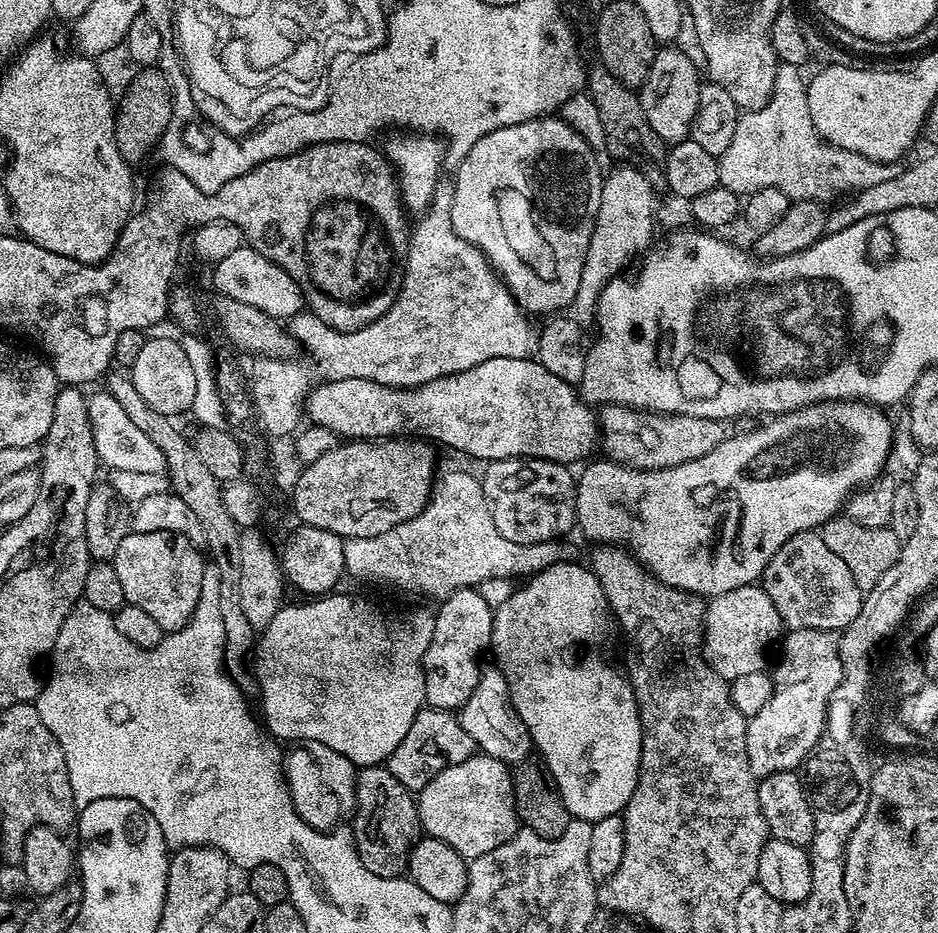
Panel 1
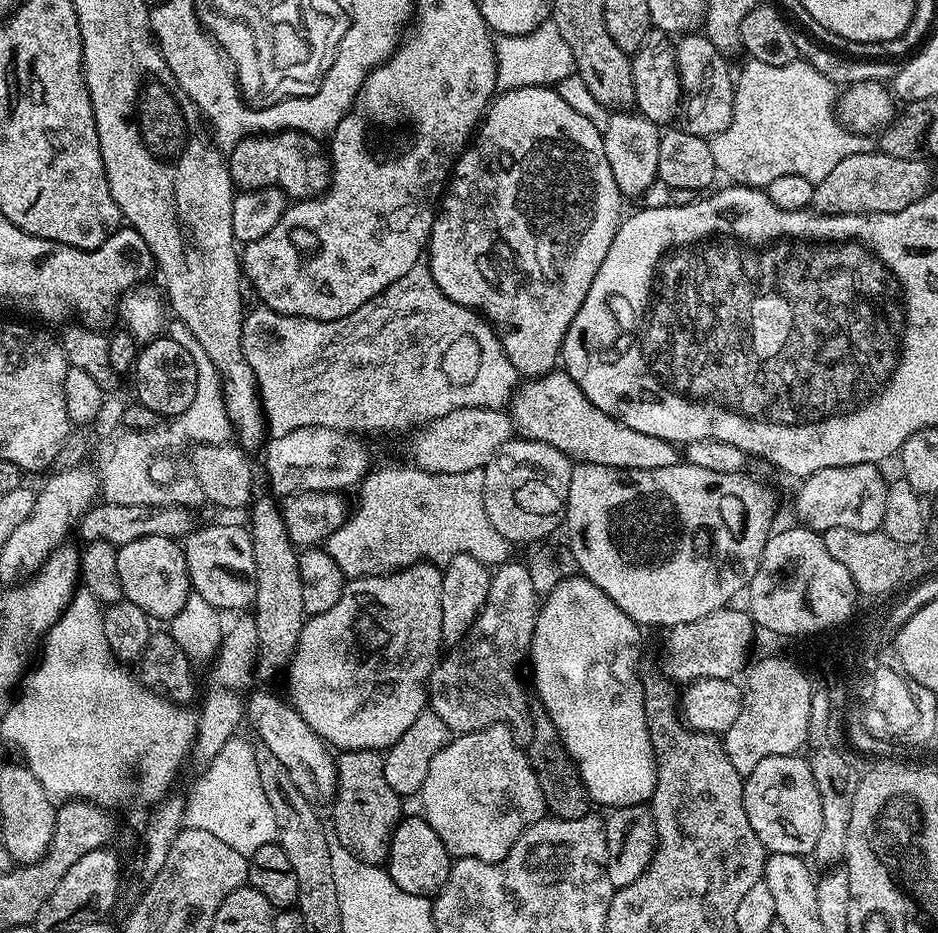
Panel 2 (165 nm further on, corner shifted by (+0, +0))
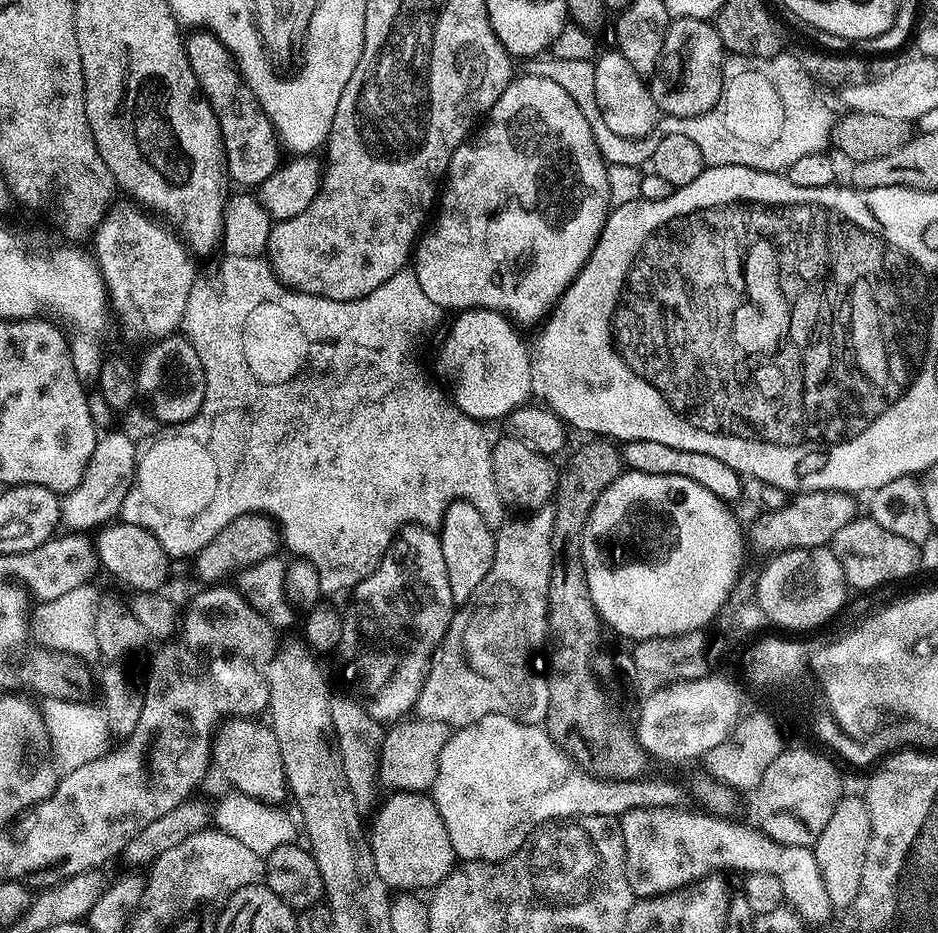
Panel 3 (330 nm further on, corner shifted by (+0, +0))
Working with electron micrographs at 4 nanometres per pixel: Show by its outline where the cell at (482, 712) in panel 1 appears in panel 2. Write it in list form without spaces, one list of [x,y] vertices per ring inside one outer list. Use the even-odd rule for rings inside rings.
[[[505,562],[492,572],[484,609],[464,639],[437,659],[428,679],[428,704],[430,711],[446,722],[449,733],[477,732],[492,724],[504,724],[517,744],[526,746],[532,740],[534,726],[530,692],[520,681],[520,660],[522,664],[532,641],[538,595],[527,563],[512,563]]]

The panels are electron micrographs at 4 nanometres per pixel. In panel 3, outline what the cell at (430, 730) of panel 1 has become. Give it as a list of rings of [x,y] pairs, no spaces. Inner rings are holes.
[[[404,718],[393,723],[385,731],[381,744],[379,783],[388,790],[427,793],[436,781],[438,762],[449,735],[447,724],[433,720]]]

